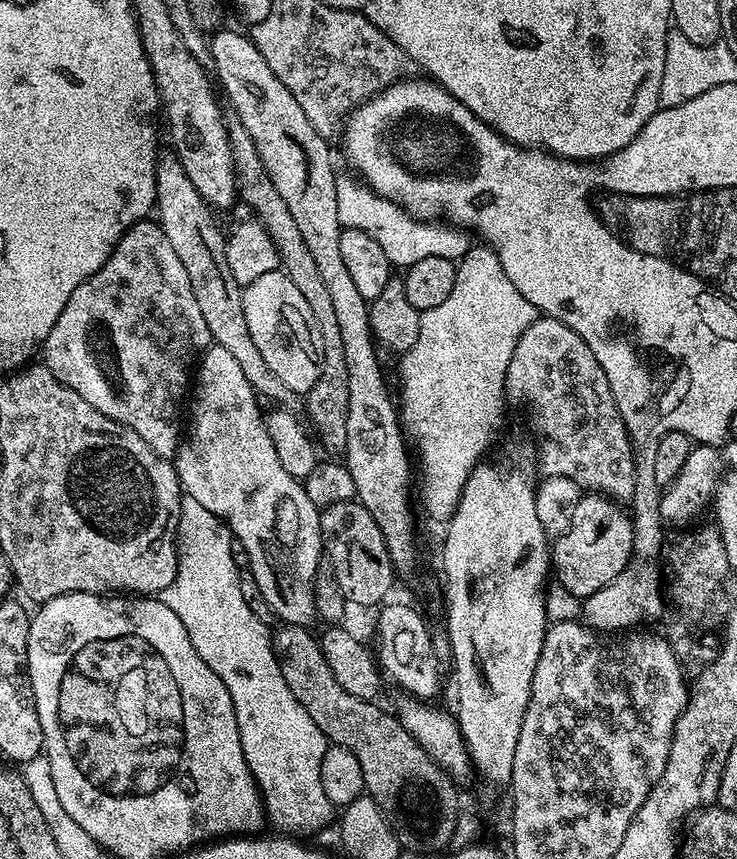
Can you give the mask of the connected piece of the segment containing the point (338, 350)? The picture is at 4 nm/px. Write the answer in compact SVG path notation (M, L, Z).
M235 114L229 115L226 123L239 199L245 200L256 211L253 212L255 219L264 225L278 250L280 268L290 278L290 282L294 282L296 289L302 293L302 298L306 298L310 311L314 313L314 322L318 322L318 334L322 334L322 374L318 374L318 382L314 382L314 386L306 393L307 423L321 449L329 448L332 451L329 453L332 454L343 453L346 446L346 410L350 410L350 370L346 366L342 333L334 315L334 302L318 275L314 257L310 255L310 250L306 250L306 238L302 238L286 202L282 202L278 190L274 190L274 182L270 182L270 174L266 174L266 166L262 166L262 158L258 158L258 148L254 146L254 140L247 133L246 126L242 126Z

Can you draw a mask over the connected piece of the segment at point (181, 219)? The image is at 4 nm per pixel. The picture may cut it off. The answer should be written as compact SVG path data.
M172 154L161 155L156 162L155 211L161 230L166 238L170 238L170 246L174 246L186 274L190 274L190 290L194 290L194 299L202 309L202 318L206 318L214 343L225 348L238 361L238 367L242 369L242 374L246 374L246 382L250 382L257 397L273 400L276 406L292 406L298 400L297 393L292 392L290 386L286 386L286 382L270 370L270 366L266 366L266 358L262 358L258 346L254 346L254 338L250 338L242 286L234 274L230 274L230 262L226 262L225 229L216 225L213 209L204 201L202 194L194 190L194 182L190 182L190 178L186 178L186 170L182 170L182 162Z

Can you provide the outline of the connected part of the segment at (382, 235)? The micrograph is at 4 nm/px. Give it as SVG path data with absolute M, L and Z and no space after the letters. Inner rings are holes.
M340 174L336 178L338 222L341 229L353 228L362 230L362 234L370 234L370 238L382 246L389 264L400 270L406 270L414 262L422 262L422 258L450 258L457 262L463 260L470 247L467 231L447 222L417 219L394 201L377 194L363 180L352 174L347 175Z

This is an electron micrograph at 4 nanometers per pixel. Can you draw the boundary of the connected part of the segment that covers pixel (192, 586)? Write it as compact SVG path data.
M181 495L176 577L170 586L164 588L162 599L166 606L170 606L170 610L174 610L174 614L178 614L178 618L182 618L182 626L186 626L190 642L194 642L198 658L202 658L202 662L206 662L206 666L210 666L210 670L222 678L230 694L244 757L256 779L256 785L260 787L267 819L271 823L273 820L280 827L277 829L284 834L315 834L334 820L334 805L330 798L326 798L326 790L322 790L322 758L330 743L286 686L275 660L273 633L269 625L262 623L258 614L246 606L246 598L242 598L241 569L234 566L234 557L230 554L233 539L232 531L224 521L210 514L210 510L206 510L206 506L194 498Z

